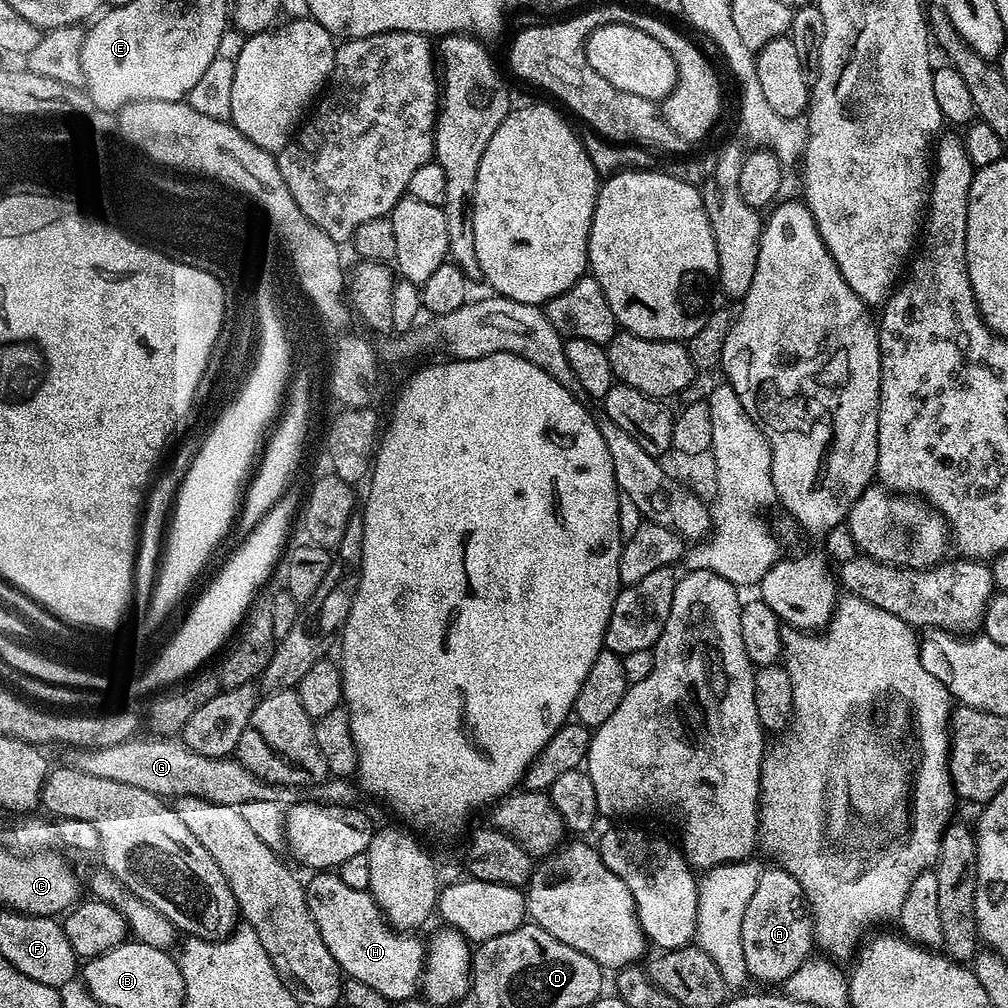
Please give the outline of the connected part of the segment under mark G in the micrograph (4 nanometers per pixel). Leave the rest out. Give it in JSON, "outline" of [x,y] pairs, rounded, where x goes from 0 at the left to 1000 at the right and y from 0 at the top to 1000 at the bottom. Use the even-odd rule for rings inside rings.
{"outline":[[[132,732],[117,740],[76,745],[72,749],[75,751],[69,754],[70,761],[85,768],[93,768],[93,772],[109,772],[109,776],[125,776],[125,780],[137,780],[160,792],[196,791],[234,801],[246,795],[276,796],[283,800],[299,795],[297,783],[260,774],[250,765],[244,764],[237,753],[202,750],[171,732],[139,733]]]}

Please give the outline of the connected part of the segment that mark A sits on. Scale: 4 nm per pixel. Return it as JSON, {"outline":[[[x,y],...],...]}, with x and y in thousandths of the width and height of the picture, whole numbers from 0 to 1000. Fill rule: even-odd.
{"outline":[[[773,859],[759,860],[752,871],[752,880],[740,899],[740,907],[736,911],[736,946],[740,946],[740,962],[747,973],[755,972],[758,976],[777,977],[785,973],[786,968],[796,958],[796,954],[804,951],[808,944],[808,926],[806,923],[806,907],[798,890],[796,877]]]}

